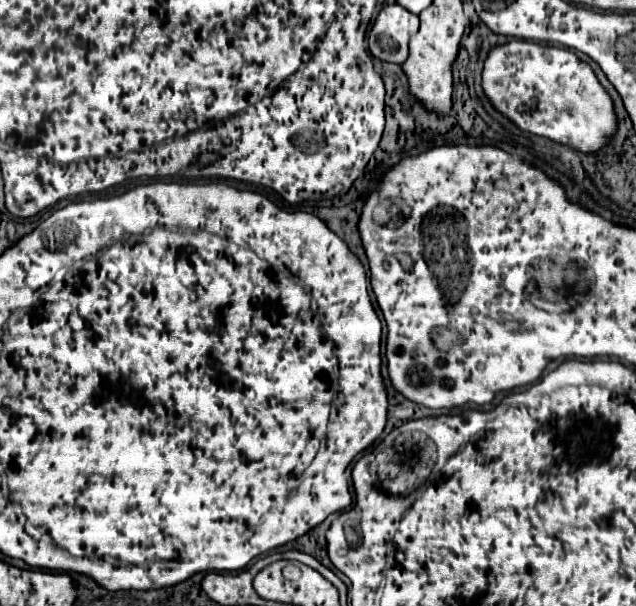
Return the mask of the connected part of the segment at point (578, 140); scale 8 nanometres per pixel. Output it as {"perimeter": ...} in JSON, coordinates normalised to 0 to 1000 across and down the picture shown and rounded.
{"perimeter":[[[807,64],[807,69],[797,69],[791,76],[778,76],[763,99],[759,149],[775,175],[803,201],[810,201],[819,215],[866,228],[882,238],[895,238],[898,244],[914,251],[939,251],[951,241],[954,228],[961,228],[970,211],[964,168],[951,145],[939,135],[929,109],[914,102],[898,83],[882,76],[818,64]]]}

